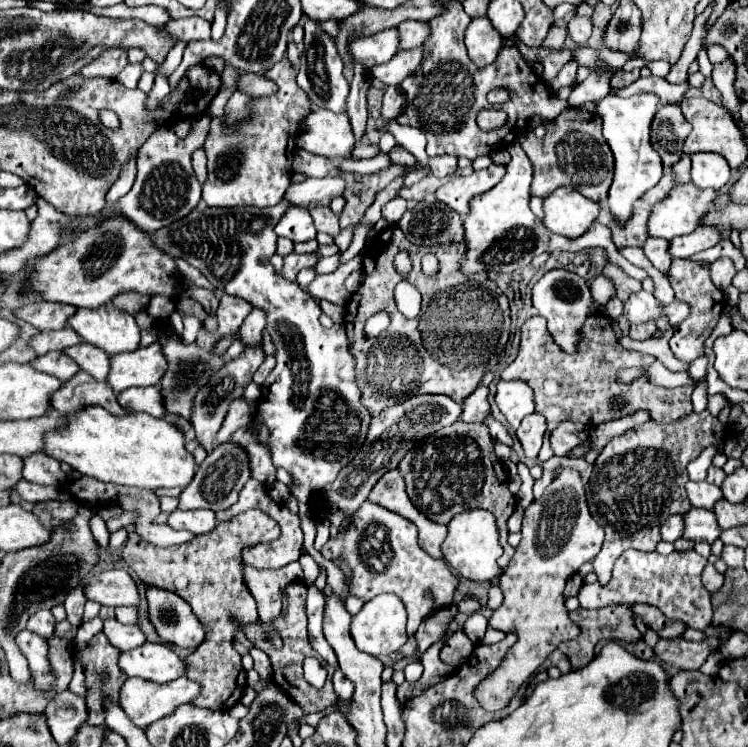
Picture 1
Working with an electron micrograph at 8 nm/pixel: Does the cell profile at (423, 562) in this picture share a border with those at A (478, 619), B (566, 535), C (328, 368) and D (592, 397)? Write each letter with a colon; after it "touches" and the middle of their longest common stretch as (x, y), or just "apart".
A: apart
B: apart
C: touches (324, 557)
D: apart

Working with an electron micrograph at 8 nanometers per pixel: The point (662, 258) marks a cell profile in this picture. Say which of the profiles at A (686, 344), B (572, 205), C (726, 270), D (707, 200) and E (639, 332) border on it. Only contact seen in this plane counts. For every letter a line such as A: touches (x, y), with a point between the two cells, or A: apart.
A: touches (669, 266)
B: apart
C: apart
D: touches (660, 237)
E: apart

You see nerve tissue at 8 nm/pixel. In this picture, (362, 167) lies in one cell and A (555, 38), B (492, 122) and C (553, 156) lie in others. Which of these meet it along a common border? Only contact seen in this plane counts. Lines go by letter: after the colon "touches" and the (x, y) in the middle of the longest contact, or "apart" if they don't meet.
A: apart
B: apart
C: apart

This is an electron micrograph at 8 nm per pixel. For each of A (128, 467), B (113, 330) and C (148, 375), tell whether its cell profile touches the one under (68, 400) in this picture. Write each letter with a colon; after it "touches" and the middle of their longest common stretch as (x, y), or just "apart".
A: touches (101, 407)
B: apart
C: touches (110, 387)

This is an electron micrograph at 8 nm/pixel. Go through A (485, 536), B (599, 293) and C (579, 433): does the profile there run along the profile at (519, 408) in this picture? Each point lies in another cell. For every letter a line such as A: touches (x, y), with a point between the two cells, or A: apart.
A: apart
B: apart
C: apart

